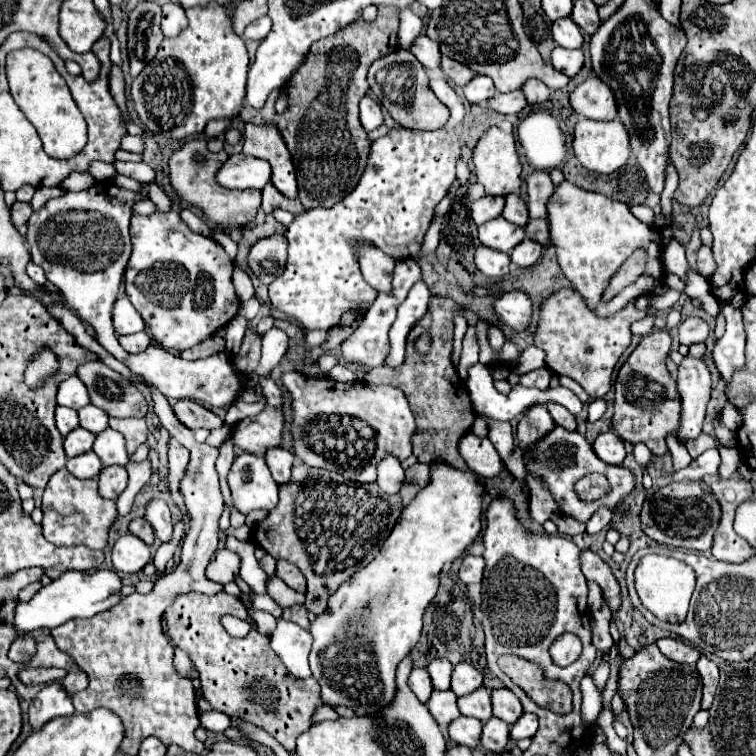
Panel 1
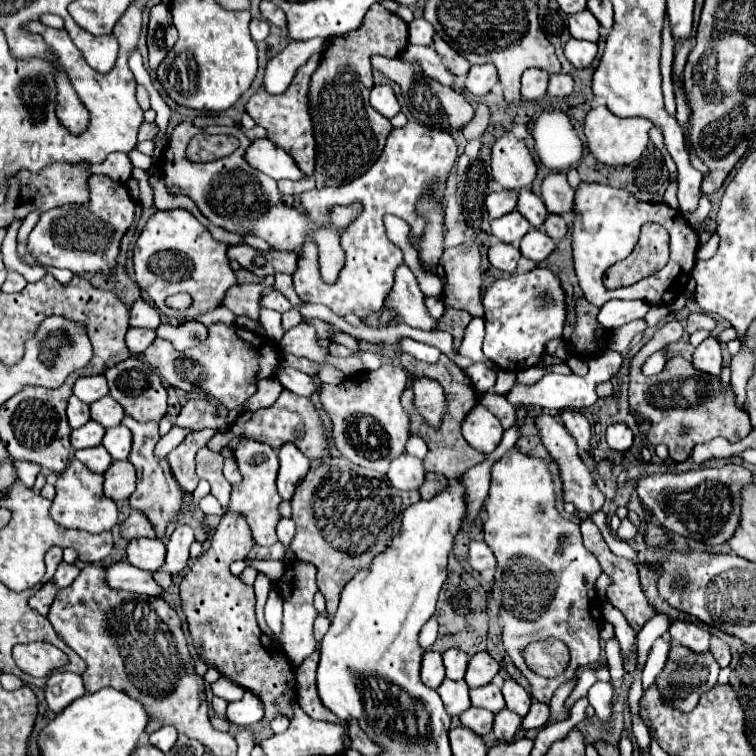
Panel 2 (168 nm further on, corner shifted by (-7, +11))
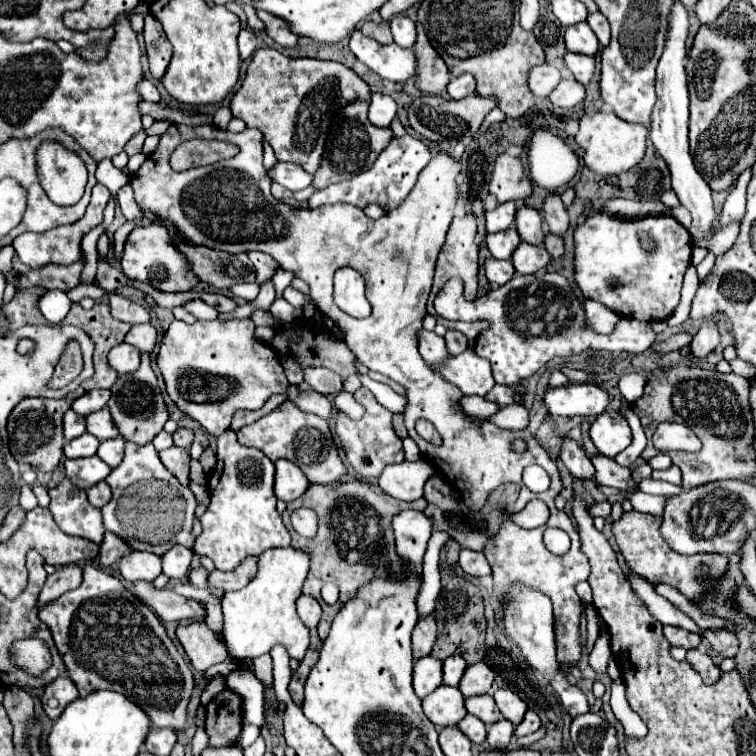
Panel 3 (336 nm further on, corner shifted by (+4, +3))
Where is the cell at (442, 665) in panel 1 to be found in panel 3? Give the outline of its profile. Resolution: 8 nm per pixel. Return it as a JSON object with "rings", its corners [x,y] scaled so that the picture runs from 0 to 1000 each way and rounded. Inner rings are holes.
{"rings":[[[606,865],[590,870],[587,873],[587,905],[606,907],[608,905],[608,897],[611,897],[611,892],[616,886],[616,881],[619,881],[616,873],[611,868],[606,868]]]}

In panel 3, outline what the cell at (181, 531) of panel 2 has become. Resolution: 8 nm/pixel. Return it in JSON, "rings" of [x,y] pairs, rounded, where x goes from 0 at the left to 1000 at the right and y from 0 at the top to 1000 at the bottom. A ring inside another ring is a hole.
{"rings":[[[228,722],[217,738],[214,738],[214,751],[217,751],[217,759],[225,762],[225,765],[243,765],[249,762],[251,757],[251,743],[254,743],[254,735],[257,730],[243,725],[243,722]]]}

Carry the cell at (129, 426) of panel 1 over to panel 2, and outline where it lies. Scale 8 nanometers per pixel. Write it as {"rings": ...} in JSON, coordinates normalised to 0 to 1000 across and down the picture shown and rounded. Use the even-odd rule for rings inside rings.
{"rings":[[[163,550],[160,556],[173,571],[176,571],[176,595],[171,601],[171,611],[179,616],[181,622],[181,648],[173,653],[171,664],[179,675],[187,675],[197,683],[200,693],[208,701],[208,712],[216,712],[218,706],[218,696],[234,685],[237,672],[242,667],[242,651],[237,646],[237,640],[231,640],[231,632],[226,630],[224,614],[221,608],[208,608],[202,603],[202,593],[210,582],[210,571],[208,571],[208,558],[184,558],[176,556],[173,550]]]}

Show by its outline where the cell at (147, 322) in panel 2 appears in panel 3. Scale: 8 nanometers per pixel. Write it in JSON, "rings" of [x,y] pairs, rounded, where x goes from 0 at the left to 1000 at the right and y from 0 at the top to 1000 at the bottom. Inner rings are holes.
{"rings":[[[177,429],[167,444],[167,452],[185,466],[201,466],[209,452],[209,437],[201,429]]]}

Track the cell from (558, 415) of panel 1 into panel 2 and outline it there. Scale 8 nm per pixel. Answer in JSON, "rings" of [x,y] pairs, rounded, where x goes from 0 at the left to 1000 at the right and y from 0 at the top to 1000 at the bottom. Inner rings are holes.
{"rings":[[[758,542],[742,545],[739,553],[747,561],[747,566],[753,569],[753,574],[763,582],[763,590],[771,598],[776,598],[779,595],[779,579],[782,579],[782,561],[779,561],[779,556],[769,545],[758,545]]]}

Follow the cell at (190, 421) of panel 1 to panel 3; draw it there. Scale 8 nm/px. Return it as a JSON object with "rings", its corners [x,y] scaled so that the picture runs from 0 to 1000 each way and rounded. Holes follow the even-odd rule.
{"rings":[[[235,566],[230,571],[230,587],[238,593],[249,593],[254,587],[254,582],[257,582],[257,571],[249,566]]]}

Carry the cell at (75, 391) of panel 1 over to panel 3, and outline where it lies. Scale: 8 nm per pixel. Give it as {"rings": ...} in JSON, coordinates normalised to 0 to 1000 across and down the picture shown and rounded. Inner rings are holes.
{"rings":[[[122,516],[116,519],[111,526],[103,526],[98,534],[95,534],[95,542],[101,542],[106,550],[116,550],[122,545],[130,545],[135,542],[143,529],[146,529],[148,519],[146,516]]]}

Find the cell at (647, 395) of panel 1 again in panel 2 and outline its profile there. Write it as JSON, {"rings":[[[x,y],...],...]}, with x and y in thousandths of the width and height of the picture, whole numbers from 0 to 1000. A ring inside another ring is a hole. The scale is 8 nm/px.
{"rings":[[[896,423],[880,426],[869,434],[864,447],[837,471],[832,481],[832,540],[843,558],[858,558],[861,566],[856,569],[858,587],[880,587],[885,593],[885,603],[893,611],[903,611],[919,587],[938,585],[948,577],[956,577],[967,585],[980,582],[993,571],[991,550],[983,542],[972,540],[972,529],[967,524],[967,513],[956,519],[951,500],[943,497],[922,497],[914,479],[898,476],[885,479],[872,497],[853,497],[848,492],[858,468],[874,463],[877,458],[896,452],[903,442],[903,431]],[[890,484],[890,487],[888,487]]]}

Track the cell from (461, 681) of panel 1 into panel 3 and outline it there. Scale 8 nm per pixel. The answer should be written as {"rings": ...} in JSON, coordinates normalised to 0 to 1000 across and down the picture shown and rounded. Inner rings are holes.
{"rings":[[[630,876],[616,884],[611,902],[608,902],[608,913],[616,923],[638,921],[648,913],[651,902],[653,902],[653,889],[648,886],[648,881],[640,876]]]}

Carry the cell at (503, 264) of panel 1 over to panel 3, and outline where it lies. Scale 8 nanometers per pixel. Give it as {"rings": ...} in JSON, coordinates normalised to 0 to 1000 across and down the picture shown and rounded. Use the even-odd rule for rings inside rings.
{"rings":[[[646,341],[640,354],[643,354],[646,370],[659,376],[659,378],[667,378],[680,365],[680,360],[683,360],[675,344],[656,344],[656,341]]]}

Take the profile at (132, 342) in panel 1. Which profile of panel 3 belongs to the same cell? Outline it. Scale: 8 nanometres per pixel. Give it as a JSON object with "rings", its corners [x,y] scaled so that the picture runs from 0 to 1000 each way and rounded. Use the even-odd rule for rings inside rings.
{"rings":[[[164,452],[153,460],[148,460],[148,466],[143,468],[143,479],[159,497],[172,495],[185,487],[185,466],[180,466],[180,460],[175,460],[172,455]]]}

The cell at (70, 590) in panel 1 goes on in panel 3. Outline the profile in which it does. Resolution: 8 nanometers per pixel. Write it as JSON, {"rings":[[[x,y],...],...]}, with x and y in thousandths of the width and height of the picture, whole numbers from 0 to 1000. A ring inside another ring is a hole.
{"rings":[[[180,770],[177,772],[177,786],[196,802],[209,810],[209,817],[217,823],[238,823],[238,820],[251,820],[251,817],[265,817],[267,823],[272,820],[272,804],[251,791],[235,788],[233,783],[217,778],[209,780],[196,770]]]}

